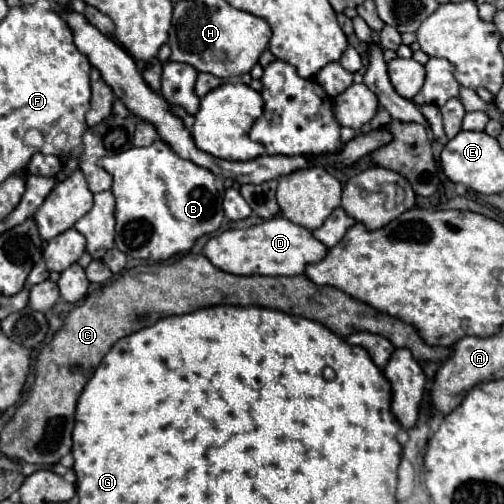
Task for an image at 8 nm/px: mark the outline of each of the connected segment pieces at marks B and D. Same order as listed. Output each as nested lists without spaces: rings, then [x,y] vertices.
[[[162,140],[146,148],[130,148],[114,156],[102,158],[102,168],[112,176],[112,192],[116,196],[116,246],[126,256],[140,260],[170,260],[196,244],[198,238],[212,234],[220,228],[224,218],[222,200],[224,200],[224,178],[212,174],[206,168],[192,164],[190,160],[174,154]]]
[[[274,216],[270,220],[264,220],[258,226],[250,226],[246,230],[226,230],[220,236],[208,240],[204,246],[206,258],[214,262],[220,270],[226,270],[230,274],[238,276],[294,276],[304,274],[308,264],[316,264],[324,260],[328,248],[312,236],[310,230],[290,222],[284,216]]]

